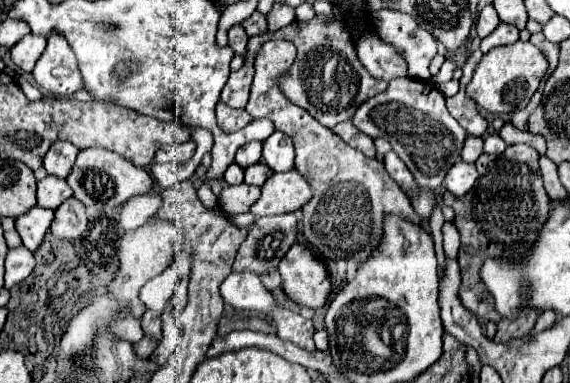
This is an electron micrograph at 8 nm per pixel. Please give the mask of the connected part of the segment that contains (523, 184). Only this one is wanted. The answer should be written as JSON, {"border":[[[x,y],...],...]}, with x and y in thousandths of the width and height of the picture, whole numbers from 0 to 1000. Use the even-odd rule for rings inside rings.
{"border":[[[895,379],[877,405],[846,399],[835,420],[842,467],[835,488],[818,504],[814,514],[796,514],[793,504],[779,499],[779,530],[796,546],[796,587],[807,608],[811,640],[804,661],[804,687],[811,708],[811,744],[804,760],[811,802],[821,802],[832,822],[849,822],[849,833],[867,838],[874,849],[874,869],[867,890],[891,890],[898,880],[919,880],[940,849],[947,812],[923,786],[909,807],[902,833],[881,828],[867,807],[867,775],[853,755],[849,734],[842,728],[842,697],[853,676],[877,676],[877,681],[902,681],[912,687],[923,676],[926,655],[944,624],[944,603],[954,593],[961,556],[965,556],[965,520],[951,483],[951,457],[944,436],[944,394],[930,379]]]}

